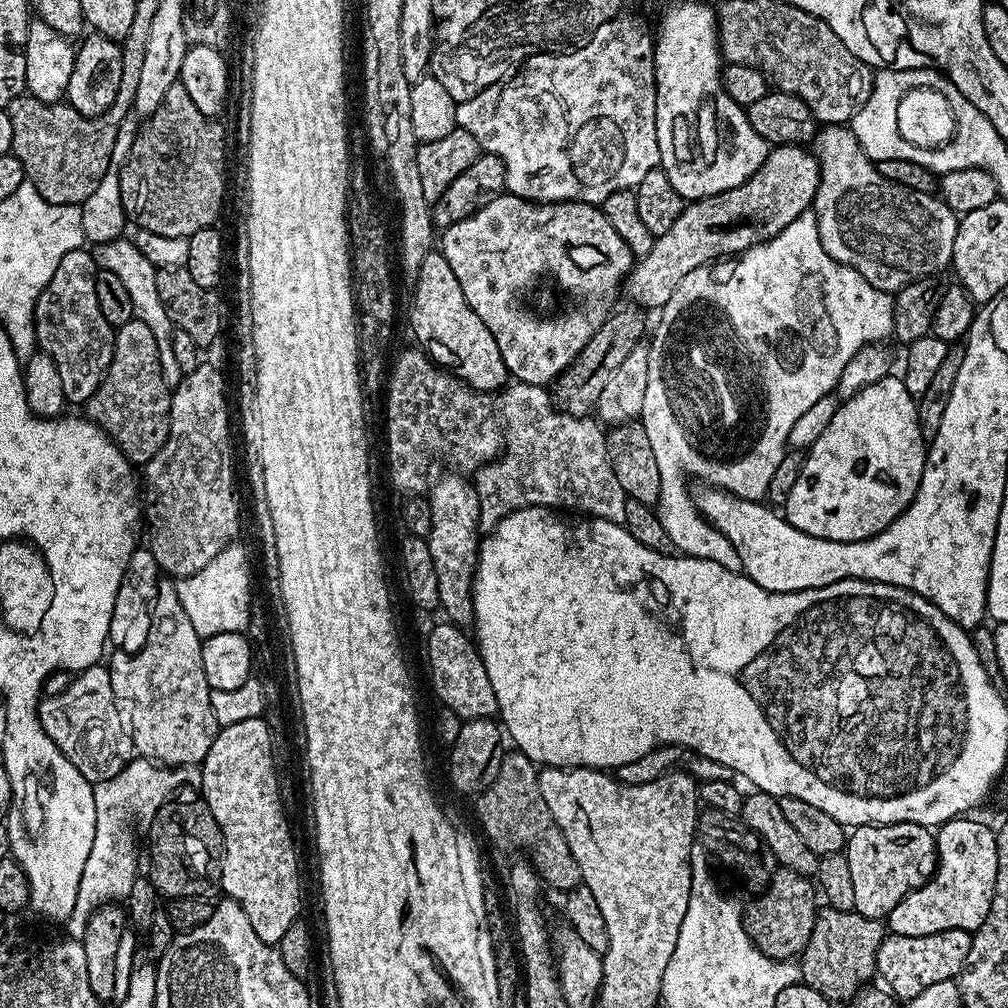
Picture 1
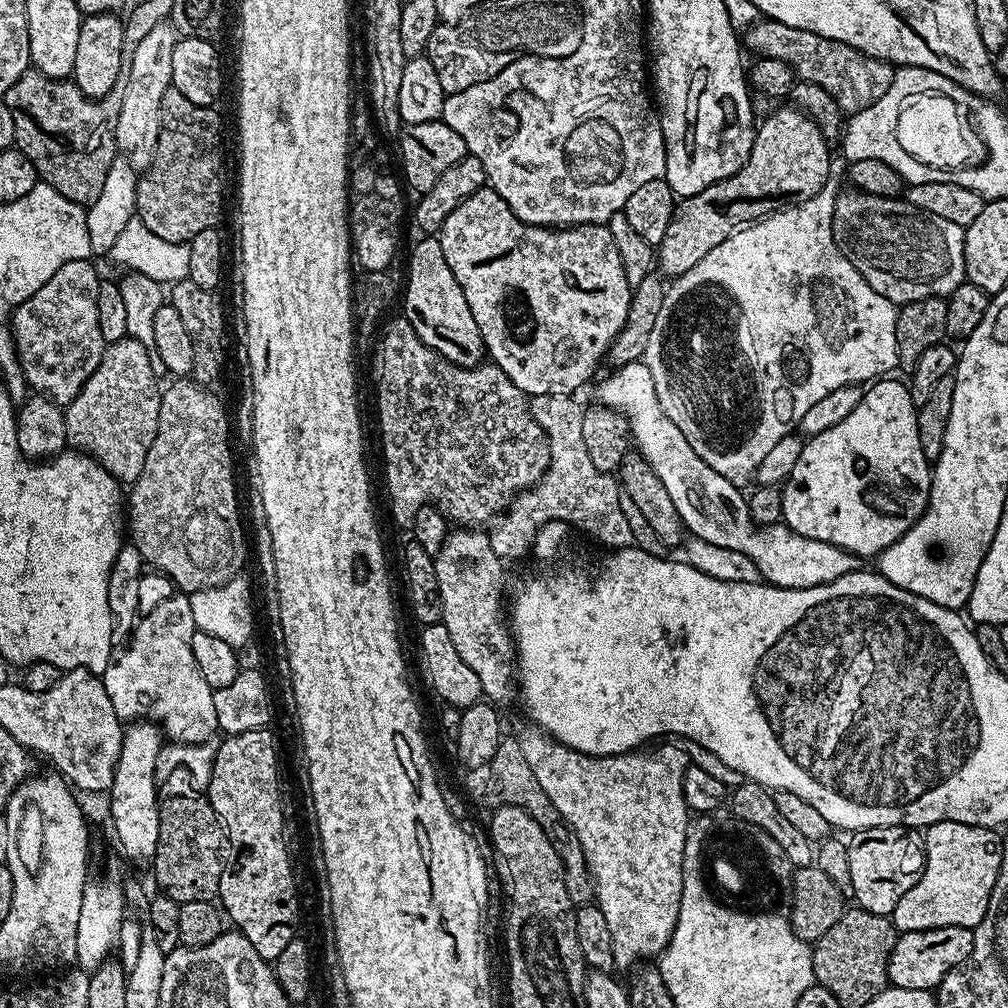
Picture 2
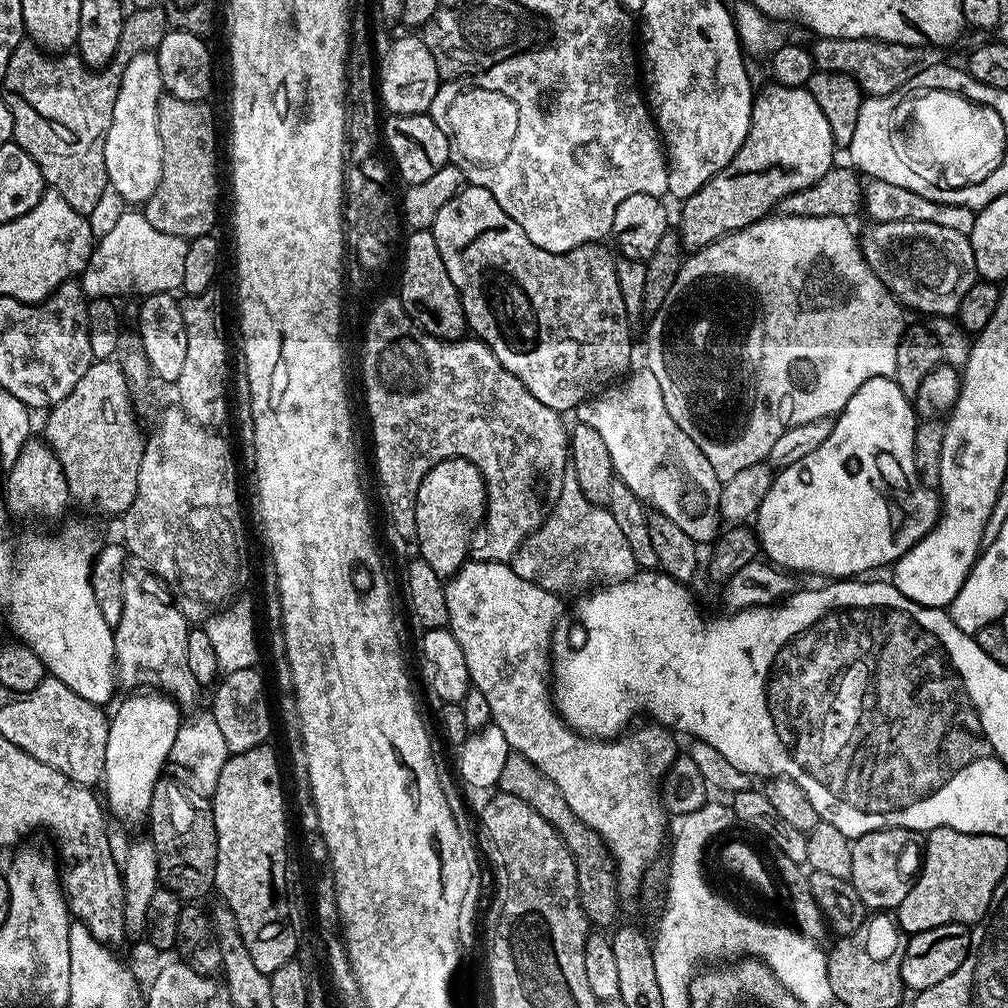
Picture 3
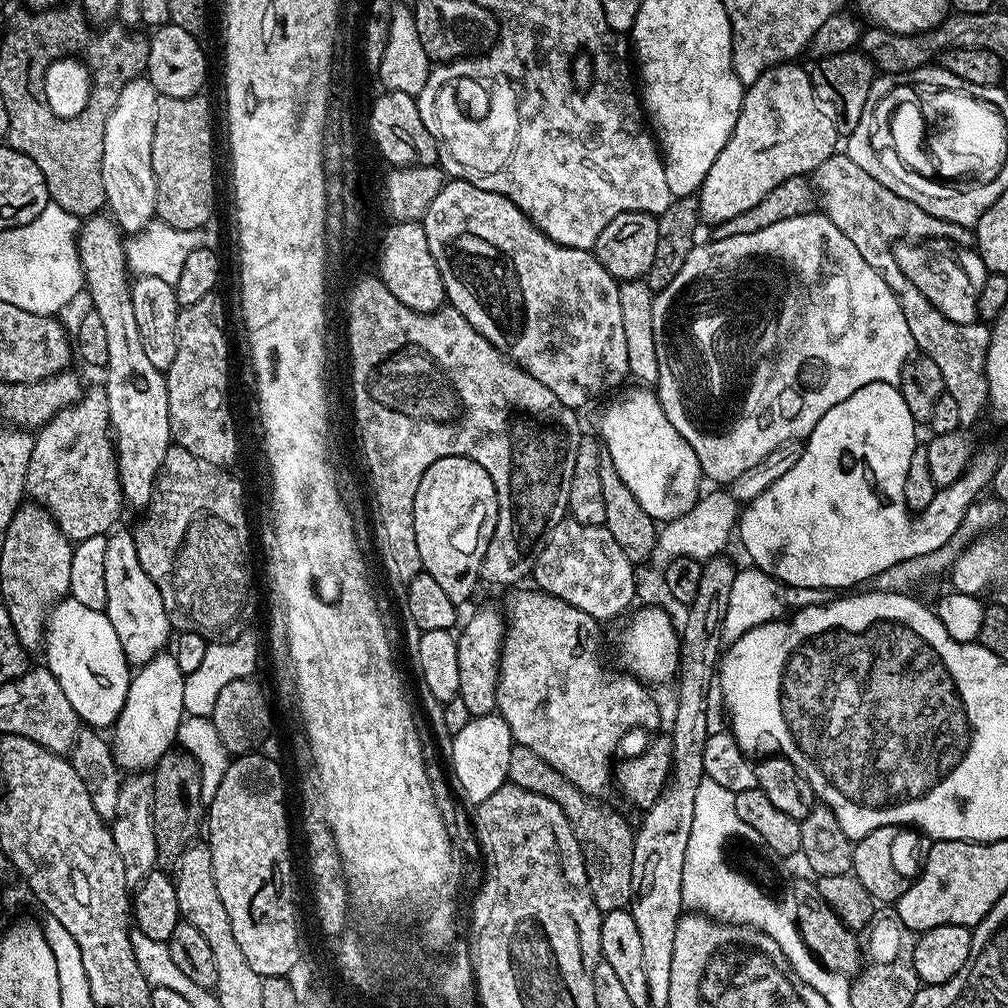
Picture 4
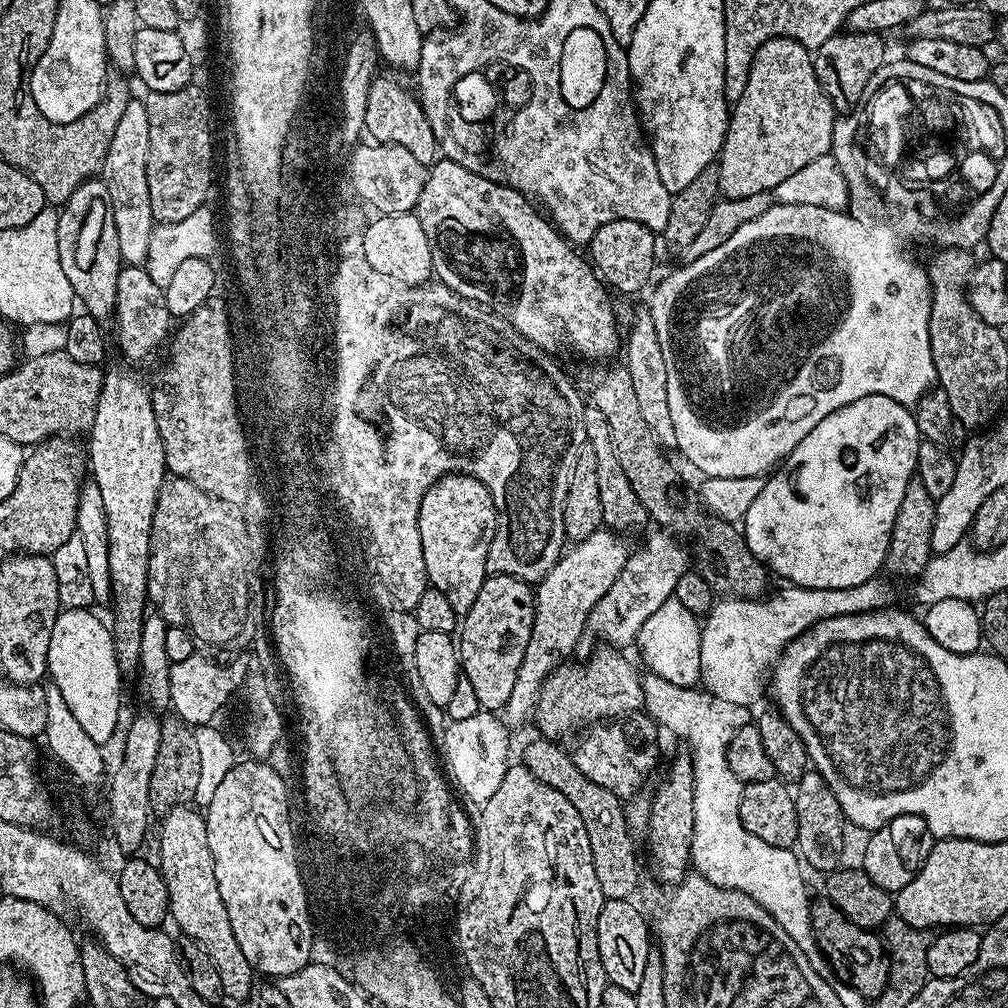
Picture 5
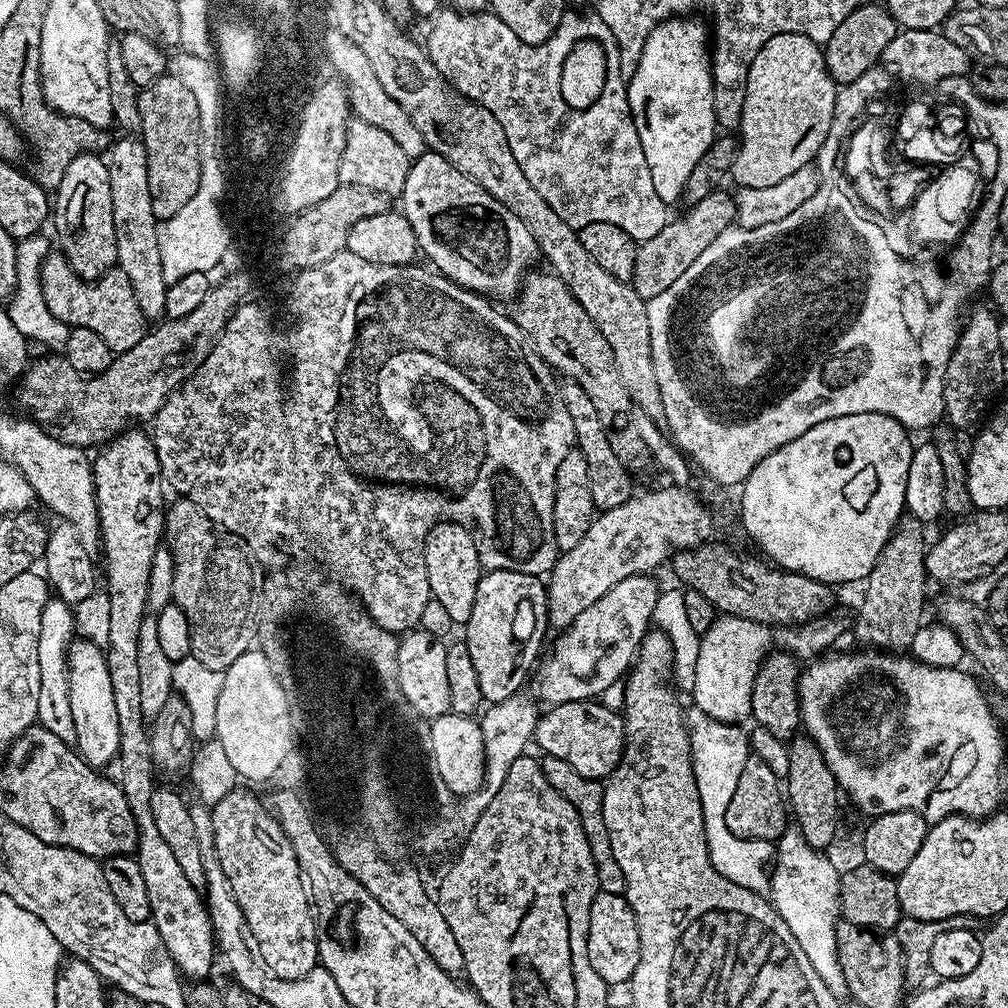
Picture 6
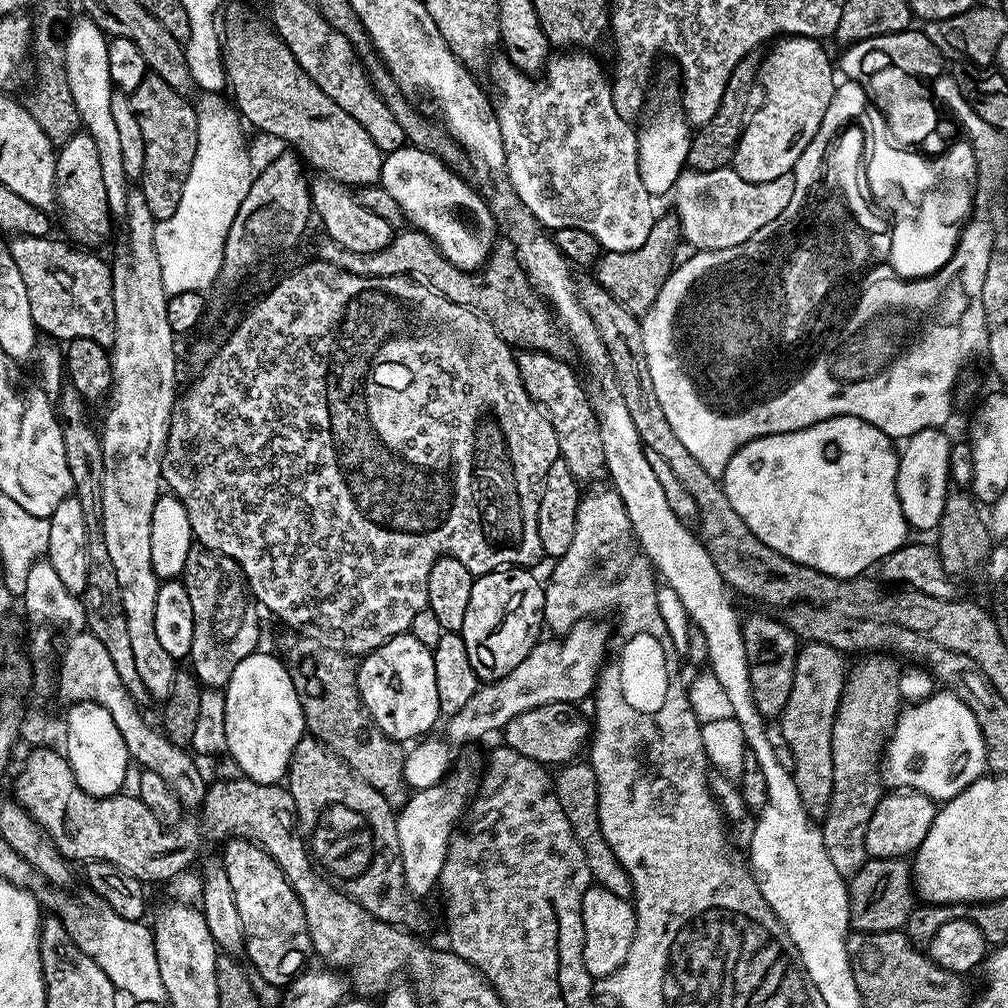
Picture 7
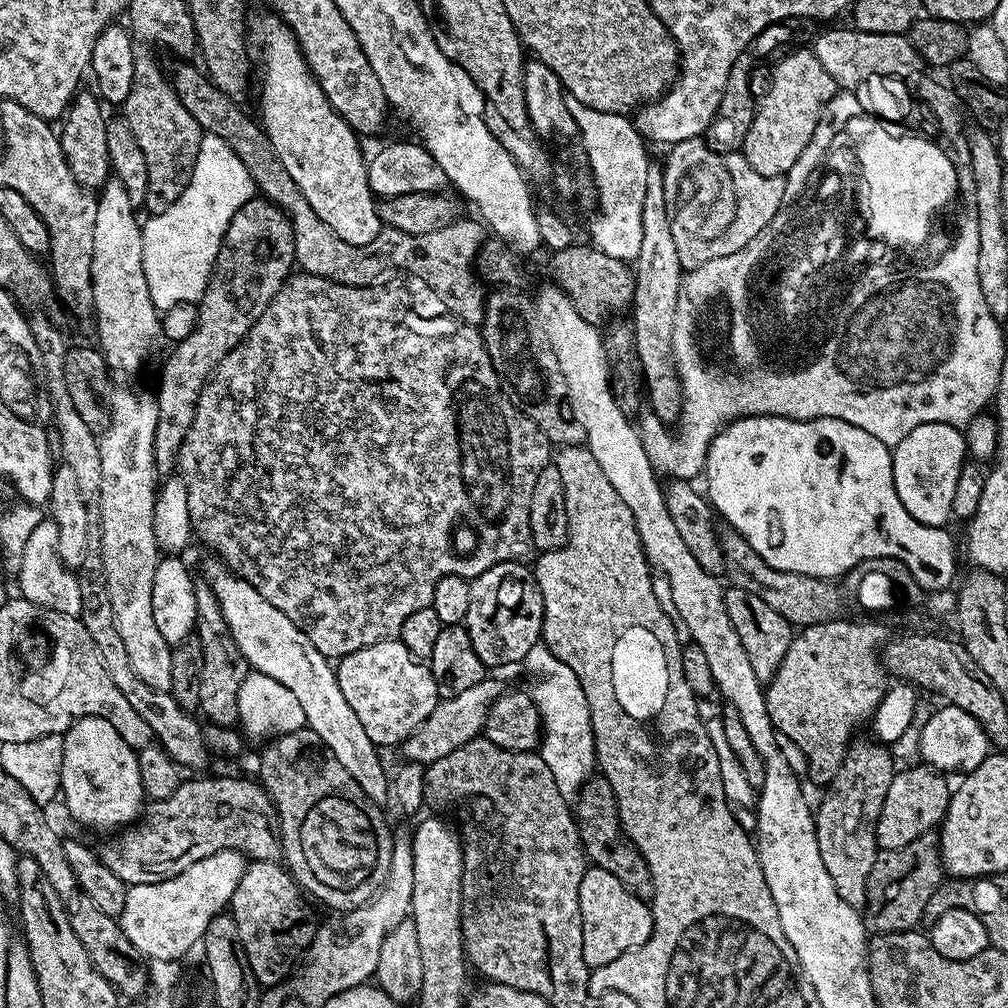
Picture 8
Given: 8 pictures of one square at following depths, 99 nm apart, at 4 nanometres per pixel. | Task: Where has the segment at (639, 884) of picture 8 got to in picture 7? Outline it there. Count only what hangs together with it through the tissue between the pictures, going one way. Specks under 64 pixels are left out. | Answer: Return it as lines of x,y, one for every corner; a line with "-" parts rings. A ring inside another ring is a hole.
569,762
555,773
554,787
558,802
562,802
562,810
566,818
570,818
570,826
582,846
582,854
586,854
586,866
590,866
593,881
599,887
610,890
610,894
618,894
618,898
626,901
633,899
632,879
630,874
618,862
614,850
610,850
610,842
602,838
602,826
598,818
598,778
594,774
591,763

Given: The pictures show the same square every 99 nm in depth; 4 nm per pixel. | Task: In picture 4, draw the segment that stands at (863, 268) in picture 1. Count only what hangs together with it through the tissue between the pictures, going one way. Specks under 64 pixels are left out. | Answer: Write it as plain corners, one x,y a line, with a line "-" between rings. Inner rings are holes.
943,238
927,242
900,242
891,254
906,278
914,282
925,298
947,319
958,324
975,324
978,320
978,304
982,286
990,275
982,258
968,246
961,246

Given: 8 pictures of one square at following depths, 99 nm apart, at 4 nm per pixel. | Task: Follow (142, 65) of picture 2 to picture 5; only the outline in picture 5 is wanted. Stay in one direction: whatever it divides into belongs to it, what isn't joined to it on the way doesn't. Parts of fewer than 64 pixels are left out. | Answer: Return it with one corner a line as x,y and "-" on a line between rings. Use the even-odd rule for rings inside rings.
132,102
123,111
109,150
105,156
102,179
108,186
114,210
114,227
118,229
118,250
125,265
143,265
148,259
150,238
154,221
150,210
150,186
146,186
146,162
148,161
148,143
150,130
146,122
146,110
143,103

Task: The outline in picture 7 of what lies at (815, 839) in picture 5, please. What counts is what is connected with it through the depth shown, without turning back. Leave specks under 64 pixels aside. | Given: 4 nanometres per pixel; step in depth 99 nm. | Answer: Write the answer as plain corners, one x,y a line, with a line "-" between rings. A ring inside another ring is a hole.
805,643
796,654
794,686
790,702
778,718
778,725
786,743
793,752
792,777
798,786
802,804
820,822
828,813
834,790
834,754
832,753
832,727
840,700
844,697
850,664
845,653
829,644

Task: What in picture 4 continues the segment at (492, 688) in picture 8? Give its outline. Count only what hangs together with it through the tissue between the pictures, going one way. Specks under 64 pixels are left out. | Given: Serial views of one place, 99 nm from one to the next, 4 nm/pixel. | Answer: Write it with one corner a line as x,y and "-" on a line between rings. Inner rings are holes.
727,489
707,491
691,510
681,518
667,521
657,531
651,563
663,566
679,559
703,562
712,556
721,555
726,550
724,548
731,534
733,537
735,533
741,511
740,503

